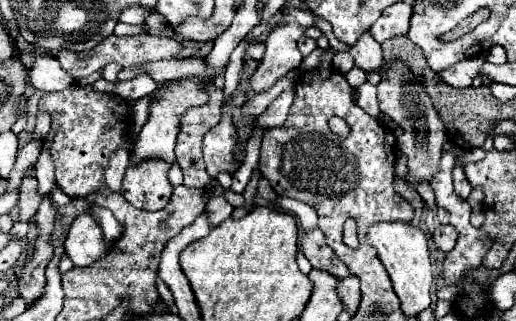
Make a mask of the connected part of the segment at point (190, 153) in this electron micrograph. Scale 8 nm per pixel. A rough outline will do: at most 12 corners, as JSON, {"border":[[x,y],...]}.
{"border":[[203,82],[207,104],[181,116],[177,164],[187,188],[205,190],[201,142],[221,120],[223,88]]}

